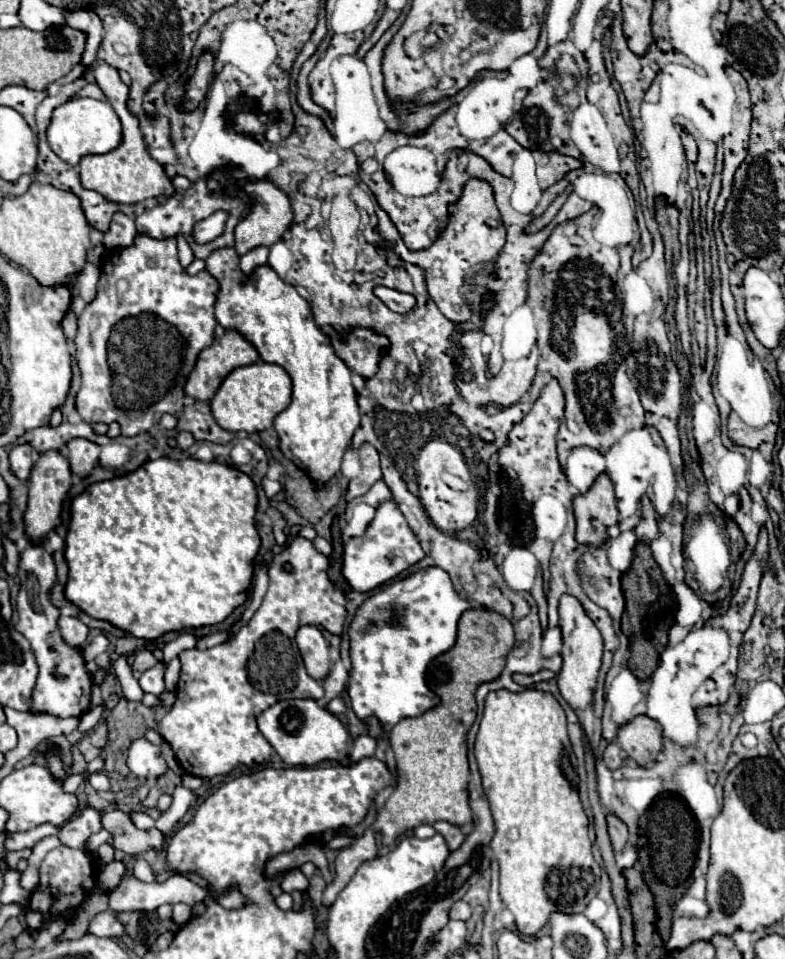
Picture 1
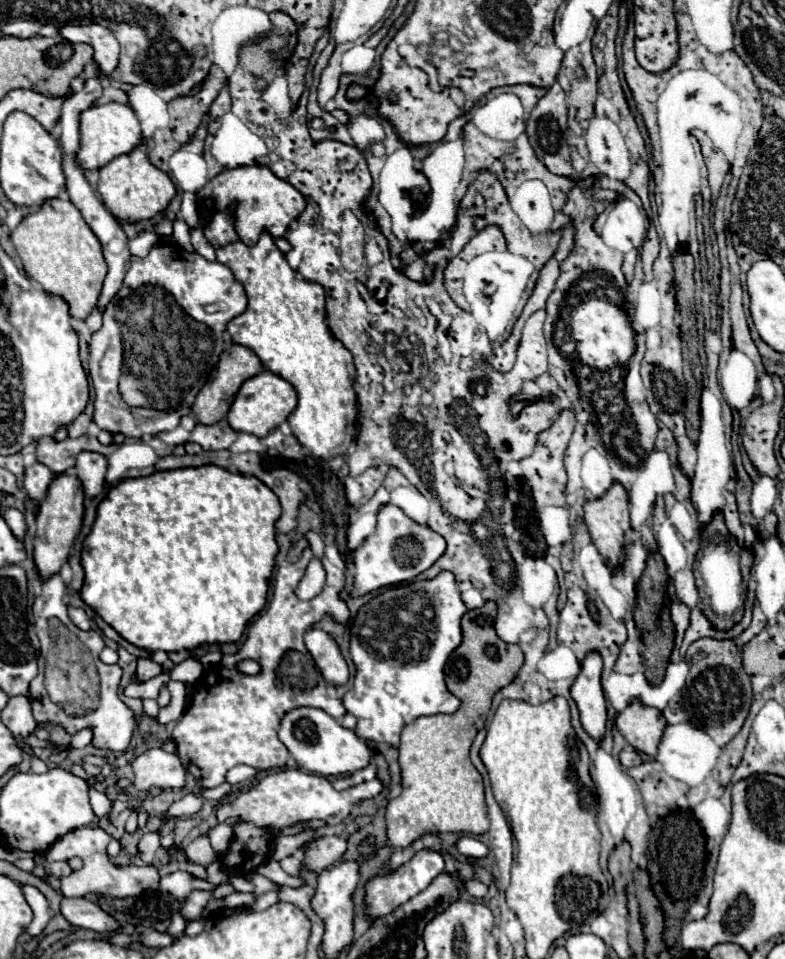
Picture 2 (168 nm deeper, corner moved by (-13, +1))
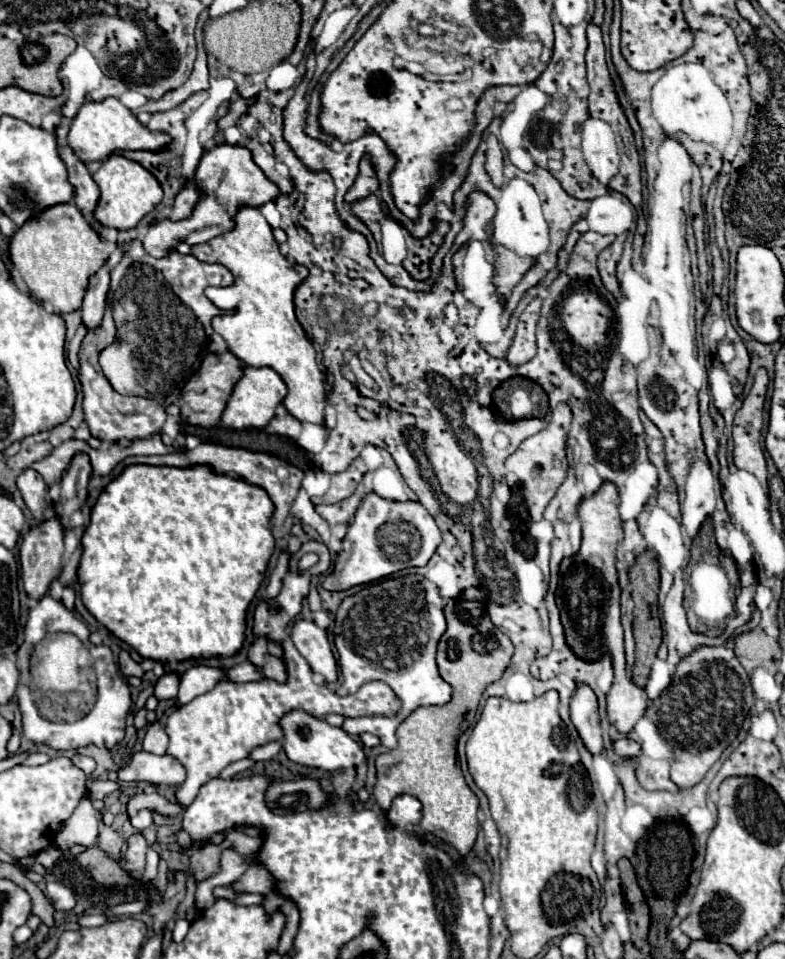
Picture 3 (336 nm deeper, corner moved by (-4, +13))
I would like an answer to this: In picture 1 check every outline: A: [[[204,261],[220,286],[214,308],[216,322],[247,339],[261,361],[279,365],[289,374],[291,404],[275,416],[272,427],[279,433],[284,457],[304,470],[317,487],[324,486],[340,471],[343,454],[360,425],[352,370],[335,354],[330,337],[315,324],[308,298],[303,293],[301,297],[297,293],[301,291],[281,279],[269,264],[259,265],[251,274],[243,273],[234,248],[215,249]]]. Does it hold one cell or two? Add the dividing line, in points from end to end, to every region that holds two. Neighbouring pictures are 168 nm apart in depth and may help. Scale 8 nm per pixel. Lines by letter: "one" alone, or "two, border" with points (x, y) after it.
A: one

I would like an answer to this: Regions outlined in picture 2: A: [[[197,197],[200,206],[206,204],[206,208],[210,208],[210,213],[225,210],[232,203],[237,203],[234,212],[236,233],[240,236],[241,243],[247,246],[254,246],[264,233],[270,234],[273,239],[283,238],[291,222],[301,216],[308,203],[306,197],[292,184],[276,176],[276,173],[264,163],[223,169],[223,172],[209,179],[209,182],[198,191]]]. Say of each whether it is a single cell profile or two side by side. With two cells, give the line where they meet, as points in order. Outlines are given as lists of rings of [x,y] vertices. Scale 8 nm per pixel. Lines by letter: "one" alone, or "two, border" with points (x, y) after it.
A: one

